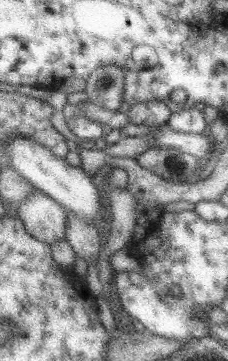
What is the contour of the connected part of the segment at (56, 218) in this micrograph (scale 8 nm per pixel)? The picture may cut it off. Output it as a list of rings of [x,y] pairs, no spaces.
[[[37,188],[27,201],[19,203],[17,212],[37,240],[53,245],[68,238],[68,210]]]

